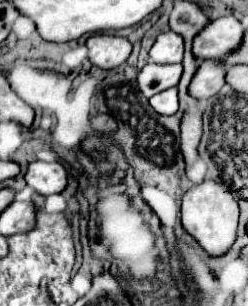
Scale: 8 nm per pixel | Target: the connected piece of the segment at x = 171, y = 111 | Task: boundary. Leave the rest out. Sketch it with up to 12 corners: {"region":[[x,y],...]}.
{"region":[[177,87],[149,99],[159,115],[175,115],[179,109]]}

